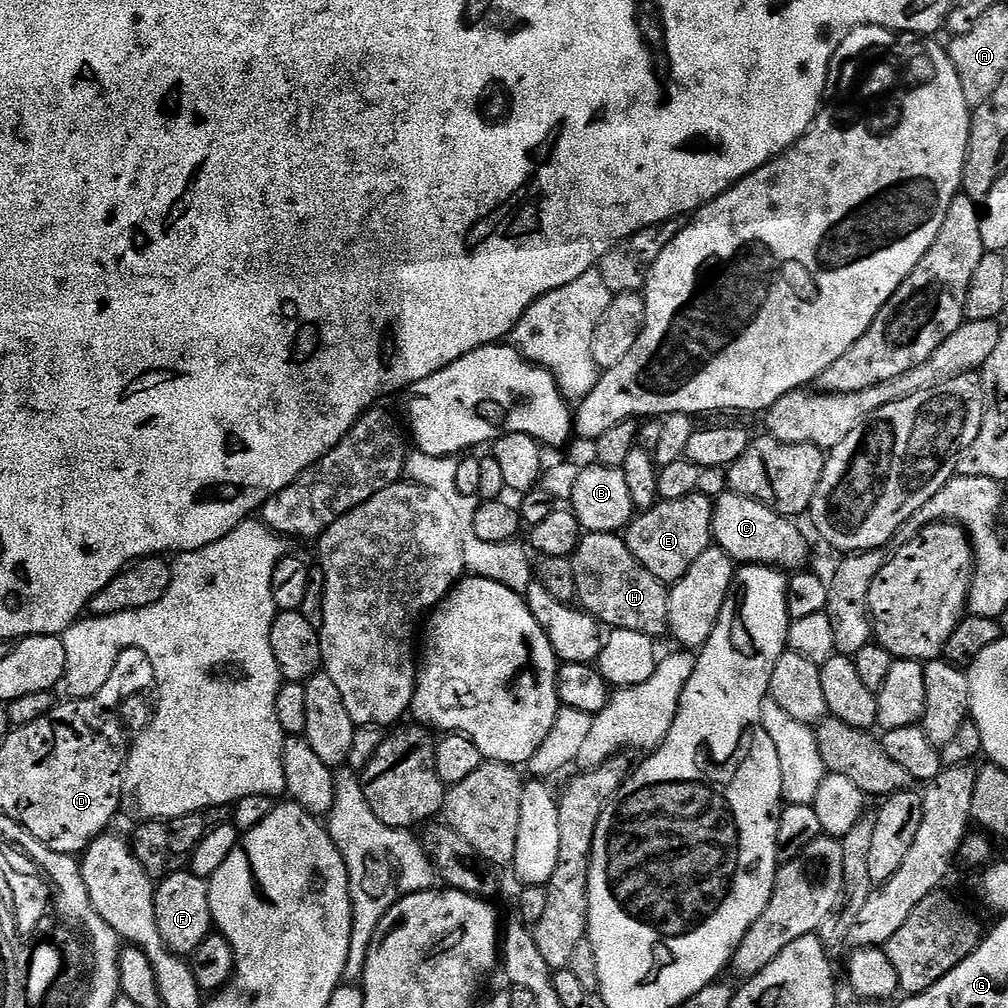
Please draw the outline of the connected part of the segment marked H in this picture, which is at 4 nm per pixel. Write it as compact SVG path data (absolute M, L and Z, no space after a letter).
M584 532L581 535L576 551L570 557L572 585L576 587L576 600L579 607L595 620L600 621L605 629L634 630L659 638L668 632L668 594L669 589L664 581L654 578L648 570L630 554L628 543L623 535L614 532Z

